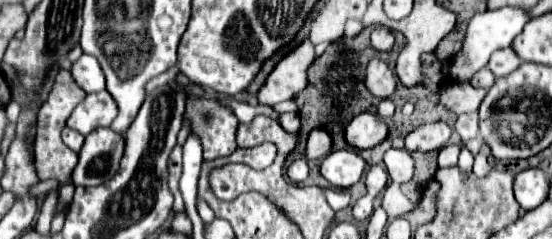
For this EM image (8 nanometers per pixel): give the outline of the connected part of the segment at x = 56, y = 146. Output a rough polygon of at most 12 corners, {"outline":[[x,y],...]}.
{"outline":[[58,70],[40,108],[36,170],[60,184],[78,164],[62,128],[86,92]]}

